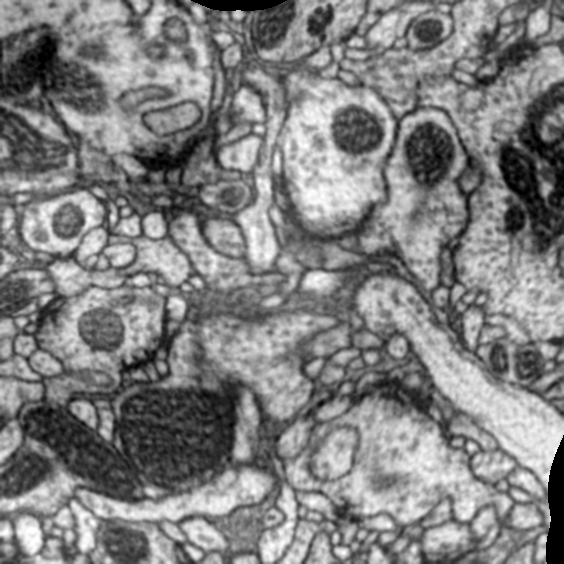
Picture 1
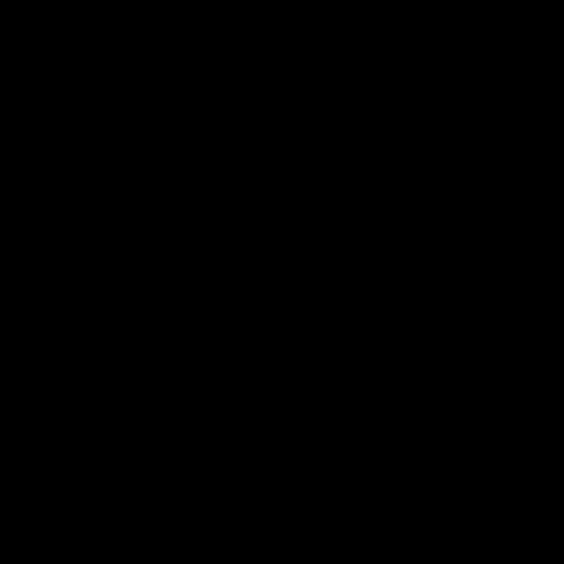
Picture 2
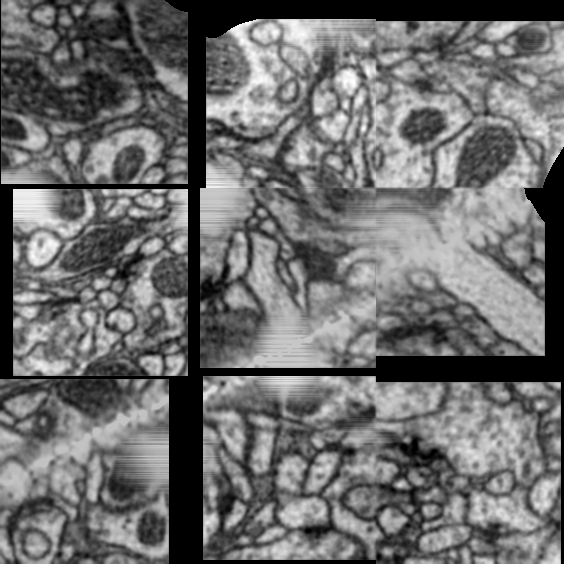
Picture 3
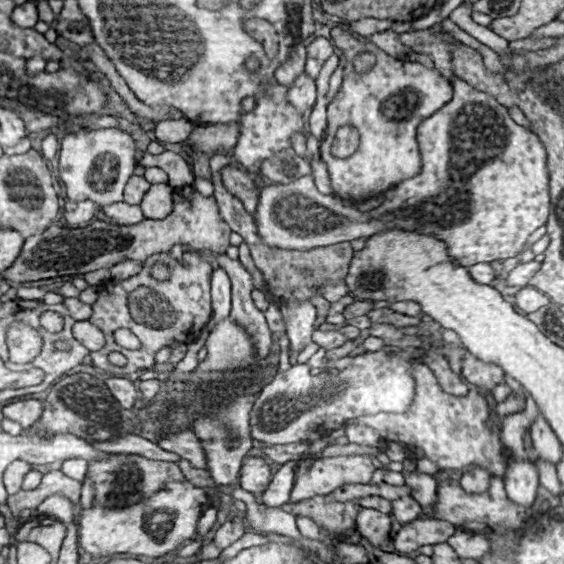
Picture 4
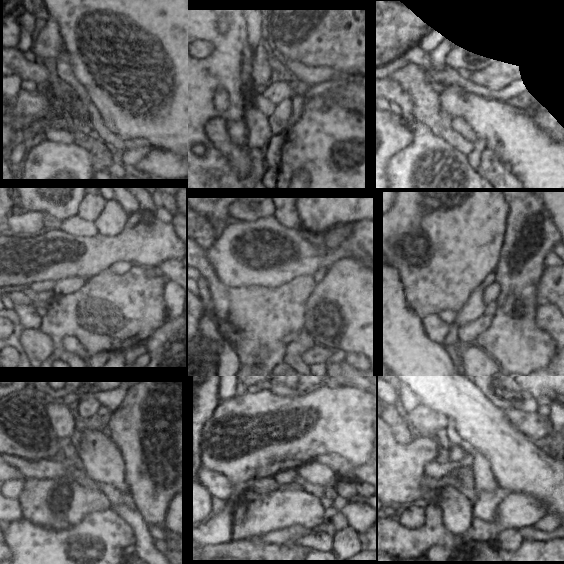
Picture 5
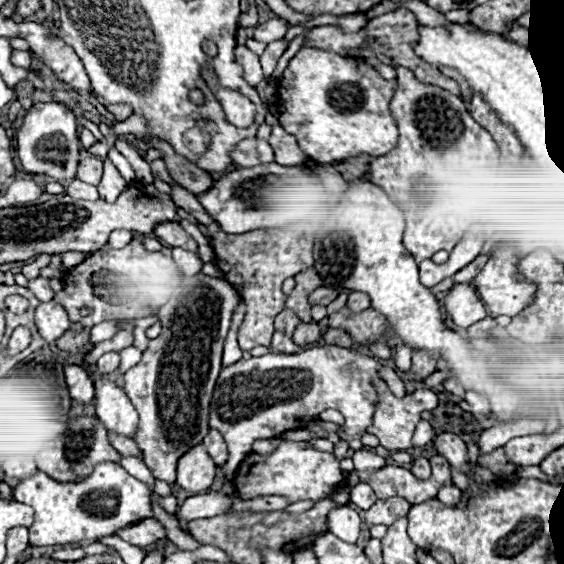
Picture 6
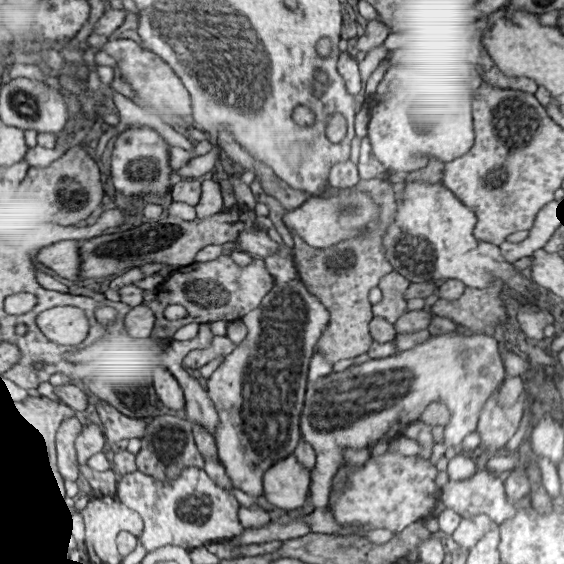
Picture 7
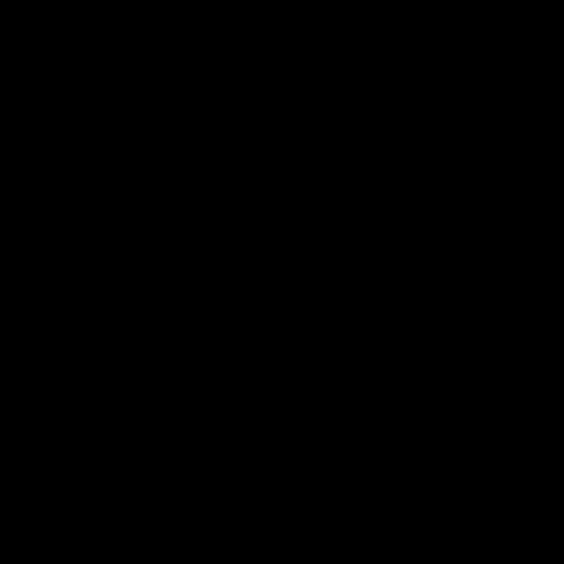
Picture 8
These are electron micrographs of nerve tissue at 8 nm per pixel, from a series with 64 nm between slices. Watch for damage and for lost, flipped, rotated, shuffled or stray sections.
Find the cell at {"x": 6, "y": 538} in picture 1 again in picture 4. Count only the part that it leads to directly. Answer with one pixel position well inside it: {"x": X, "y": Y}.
{"x": 13, "y": 475}

